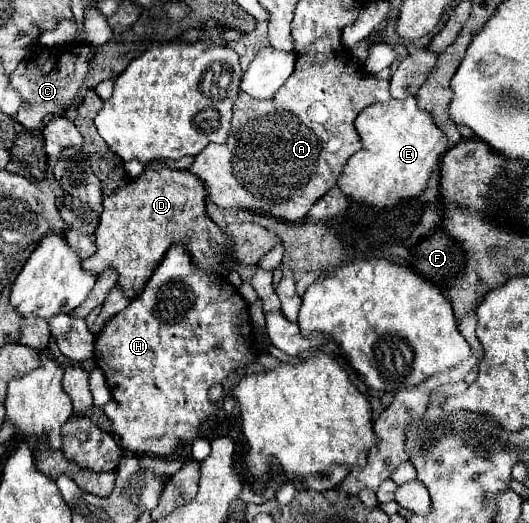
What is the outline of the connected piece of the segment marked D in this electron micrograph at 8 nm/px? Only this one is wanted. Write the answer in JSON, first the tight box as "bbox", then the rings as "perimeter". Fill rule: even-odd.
{"bbox":[81,162,255,300],"perimeter":[[[151,162],[137,180],[103,198],[101,222],[95,230],[97,252],[85,258],[81,266],[93,274],[113,268],[117,272],[117,286],[133,300],[145,288],[165,252],[181,242],[197,268],[214,274],[221,262],[231,262],[231,268],[239,272],[243,282],[249,282],[255,268],[235,264],[231,258],[221,256],[223,244],[229,240],[205,214],[205,194],[205,186],[191,172],[171,170],[159,162]]]}

